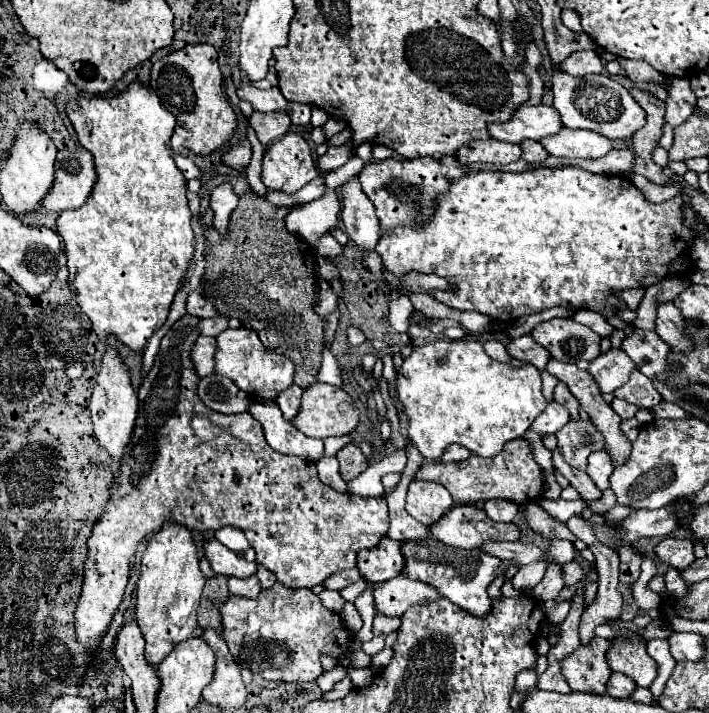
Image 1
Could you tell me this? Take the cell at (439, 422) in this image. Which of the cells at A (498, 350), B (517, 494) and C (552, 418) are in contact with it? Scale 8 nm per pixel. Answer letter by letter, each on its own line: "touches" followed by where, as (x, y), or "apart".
A: touches (491, 357)
B: touches (499, 451)
C: touches (538, 414)

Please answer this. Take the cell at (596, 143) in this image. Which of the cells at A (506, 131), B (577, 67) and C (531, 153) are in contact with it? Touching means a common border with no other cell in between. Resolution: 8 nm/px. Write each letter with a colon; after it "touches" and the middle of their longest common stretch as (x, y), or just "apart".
A: touches (552, 135)
B: apart
C: touches (544, 148)

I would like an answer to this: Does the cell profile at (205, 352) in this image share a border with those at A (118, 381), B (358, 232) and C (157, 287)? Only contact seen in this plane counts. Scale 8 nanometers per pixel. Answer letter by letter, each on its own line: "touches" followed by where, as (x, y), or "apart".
A: apart
B: apart
C: apart

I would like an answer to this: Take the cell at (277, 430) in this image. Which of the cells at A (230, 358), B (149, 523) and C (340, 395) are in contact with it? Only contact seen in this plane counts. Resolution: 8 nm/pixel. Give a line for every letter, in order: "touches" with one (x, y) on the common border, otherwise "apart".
A: touches (263, 399)
B: touches (272, 447)
C: touches (303, 433)

